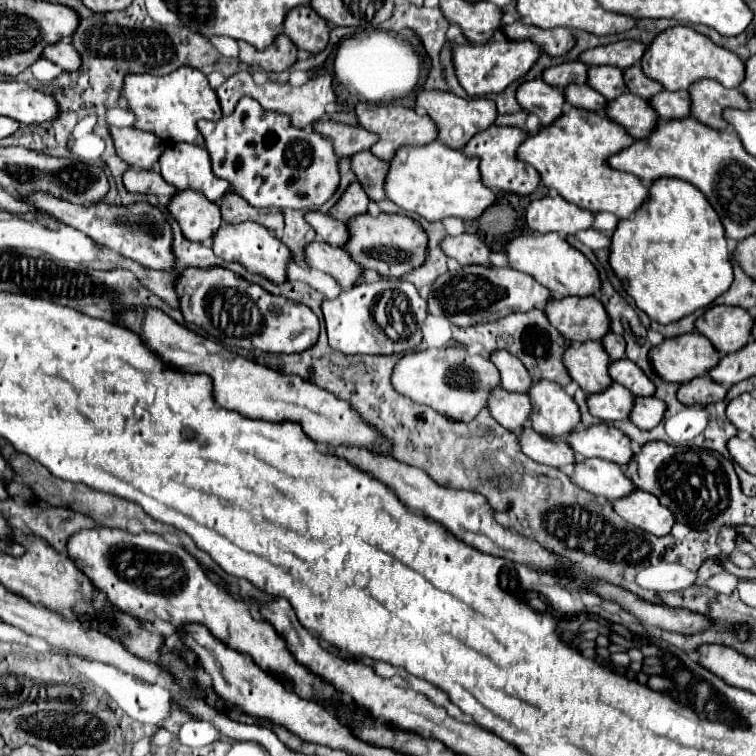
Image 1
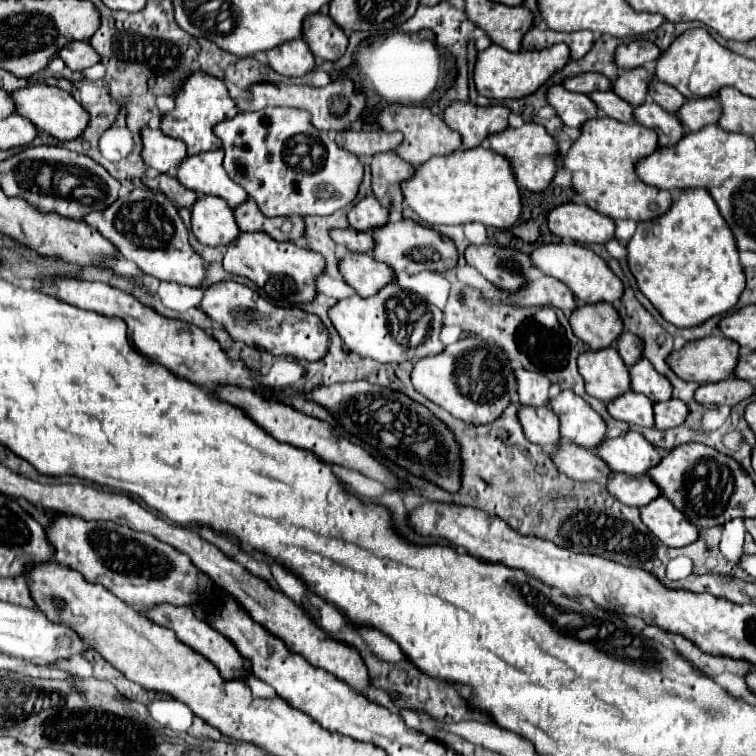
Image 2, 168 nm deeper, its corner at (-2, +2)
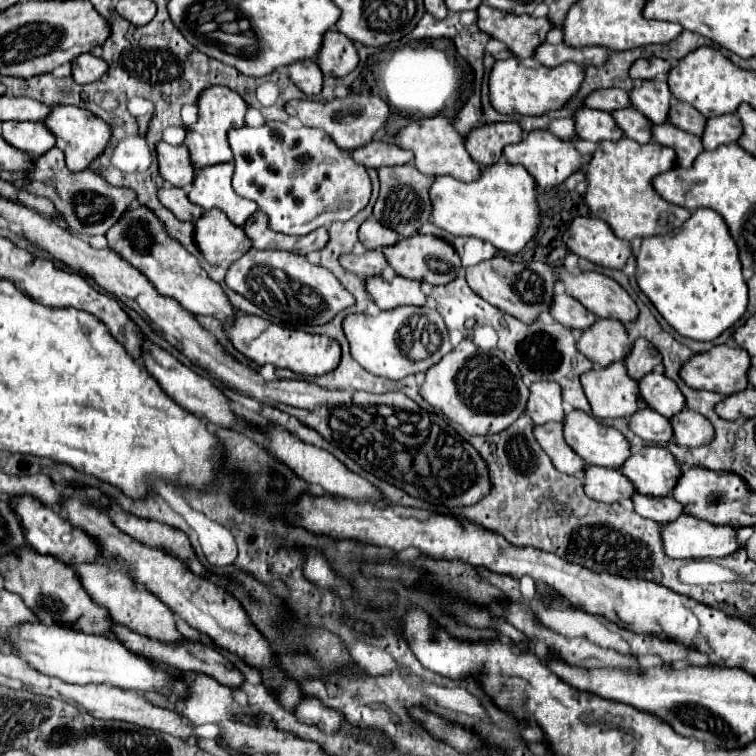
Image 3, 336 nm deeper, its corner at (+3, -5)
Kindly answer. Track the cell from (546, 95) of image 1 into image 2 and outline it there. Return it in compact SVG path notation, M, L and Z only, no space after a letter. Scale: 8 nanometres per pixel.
M552 85L546 91L546 101L550 107L554 107L556 115L562 119L566 127L580 127L582 121L588 121L590 117L598 117L598 107L590 101L588 95L566 91L562 85Z

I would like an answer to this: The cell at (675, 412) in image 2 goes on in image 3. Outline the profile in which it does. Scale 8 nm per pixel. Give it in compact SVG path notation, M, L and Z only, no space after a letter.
M693 410L679 412L677 416L671 418L671 424L675 430L673 442L687 446L687 448L707 446L715 438L713 424L705 416L701 416L699 412L693 412Z

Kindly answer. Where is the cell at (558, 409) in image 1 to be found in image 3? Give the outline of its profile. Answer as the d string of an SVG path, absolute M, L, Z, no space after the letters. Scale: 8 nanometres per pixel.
M571 412L565 418L565 442L577 450L577 454L593 466L603 466L603 468L613 468L619 470L623 466L623 462L631 456L631 446L627 442L627 438L613 426L601 424L599 420L591 418L585 412Z

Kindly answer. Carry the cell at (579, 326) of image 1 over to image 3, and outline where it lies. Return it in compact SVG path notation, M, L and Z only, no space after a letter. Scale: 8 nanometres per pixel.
M599 318L593 328L587 328L583 332L577 348L581 348L581 354L585 354L593 364L605 368L613 362L623 360L631 352L633 342L629 340L627 330L623 330L621 322Z

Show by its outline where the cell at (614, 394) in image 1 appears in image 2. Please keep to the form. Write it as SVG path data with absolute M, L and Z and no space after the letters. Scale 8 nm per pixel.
M626 391L624 395L612 399L606 405L606 409L614 419L626 421L630 425L652 427L652 423L654 423L652 401L646 395L640 395L640 393L634 393L634 391Z

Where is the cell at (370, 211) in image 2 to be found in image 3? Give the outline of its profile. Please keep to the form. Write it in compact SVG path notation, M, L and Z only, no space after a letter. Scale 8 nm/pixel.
M367 220L367 222L359 228L359 242L361 242L367 250L377 250L377 248L393 246L393 244L397 244L397 240L399 240L399 236L397 236L393 230L377 224L375 220Z

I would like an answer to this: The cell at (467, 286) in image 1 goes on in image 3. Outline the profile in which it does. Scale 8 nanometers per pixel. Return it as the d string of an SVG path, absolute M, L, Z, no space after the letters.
M561 294L555 298L551 314L559 324L563 324L571 330L587 330L597 320L597 316L593 312L589 312L579 300L575 300L569 294Z

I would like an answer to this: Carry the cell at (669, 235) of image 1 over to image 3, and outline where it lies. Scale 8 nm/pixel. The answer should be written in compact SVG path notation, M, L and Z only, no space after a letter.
M699 208L691 214L691 218L677 230L665 236L645 238L639 254L635 256L637 262L637 282L639 288L647 294L653 306L661 312L661 316L681 334L693 340L715 340L727 328L731 328L747 310L749 296L747 284L741 274L739 250L735 240L729 234L725 220L707 208Z

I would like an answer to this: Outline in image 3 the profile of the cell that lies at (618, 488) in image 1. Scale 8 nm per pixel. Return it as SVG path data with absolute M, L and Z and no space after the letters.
M637 494L637 500L633 500L635 512L643 518L655 520L659 524L675 522L683 512L683 504L679 504L675 498L667 496L665 500L653 500L653 496L641 496Z

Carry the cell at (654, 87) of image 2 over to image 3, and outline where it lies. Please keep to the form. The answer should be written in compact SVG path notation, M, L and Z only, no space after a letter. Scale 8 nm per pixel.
M673 102L673 112L669 116L669 122L681 130L687 130L691 134L701 136L705 130L707 118L685 102Z

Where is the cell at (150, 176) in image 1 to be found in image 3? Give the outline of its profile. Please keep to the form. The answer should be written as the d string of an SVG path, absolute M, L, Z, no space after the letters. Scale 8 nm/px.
M171 186L161 188L159 200L161 200L161 204L163 204L165 208L169 208L169 210L171 210L179 220L183 220L183 222L185 222L185 220L187 220L187 222L195 222L195 220L199 220L201 214L203 214L201 206L189 202L187 192L181 190L181 188L175 188L175 186L173 186L173 188L171 188Z

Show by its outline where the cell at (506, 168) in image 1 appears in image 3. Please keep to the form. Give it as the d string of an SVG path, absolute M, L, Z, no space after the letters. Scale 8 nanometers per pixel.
M533 130L529 132L523 142L519 144L509 144L505 148L505 158L509 164L521 164L527 168L527 172L537 180L539 190L547 186L559 186L563 184L571 174L581 170L583 166L589 164L591 156L589 154L579 154L573 140L561 140L553 136L549 130Z

